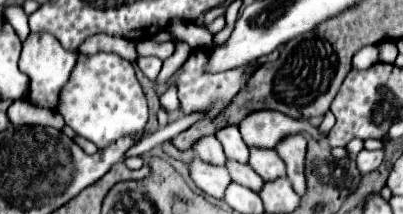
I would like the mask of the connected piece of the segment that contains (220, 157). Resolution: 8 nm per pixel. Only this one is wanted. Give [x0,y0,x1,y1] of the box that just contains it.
[194,136,226,166]

